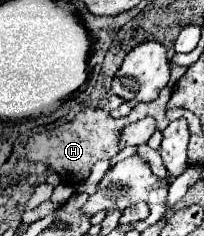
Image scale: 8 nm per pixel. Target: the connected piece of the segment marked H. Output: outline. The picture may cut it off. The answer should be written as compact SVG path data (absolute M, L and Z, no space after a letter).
M164 87L158 95L158 99L154 99L152 103L140 103L136 105L130 115L126 117L120 117L120 119L112 119L108 111L104 109L84 109L80 111L70 123L62 125L62 127L56 127L52 131L46 131L46 133L36 133L28 139L26 143L26 159L28 161L40 161L44 165L48 165L52 171L56 171L64 183L70 183L70 185L78 185L82 183L84 179L88 179L92 167L96 161L100 159L112 159L116 153L120 153L120 147L118 147L118 135L120 135L120 127L126 127L128 123L134 123L134 121L140 121L144 117L154 117L158 121L158 125L166 127L170 121L166 121L166 103L170 99L170 93L172 89L170 87Z

